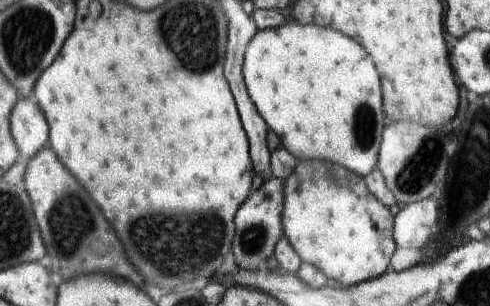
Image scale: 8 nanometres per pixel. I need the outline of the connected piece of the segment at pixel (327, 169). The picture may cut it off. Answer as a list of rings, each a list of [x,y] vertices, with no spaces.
[[[303,160],[298,161],[294,171],[284,180],[283,192],[283,235],[302,262],[315,265],[327,278],[345,286],[380,277],[386,272],[390,258],[397,249],[393,238],[395,217],[389,207],[370,193],[365,178],[326,160]]]

